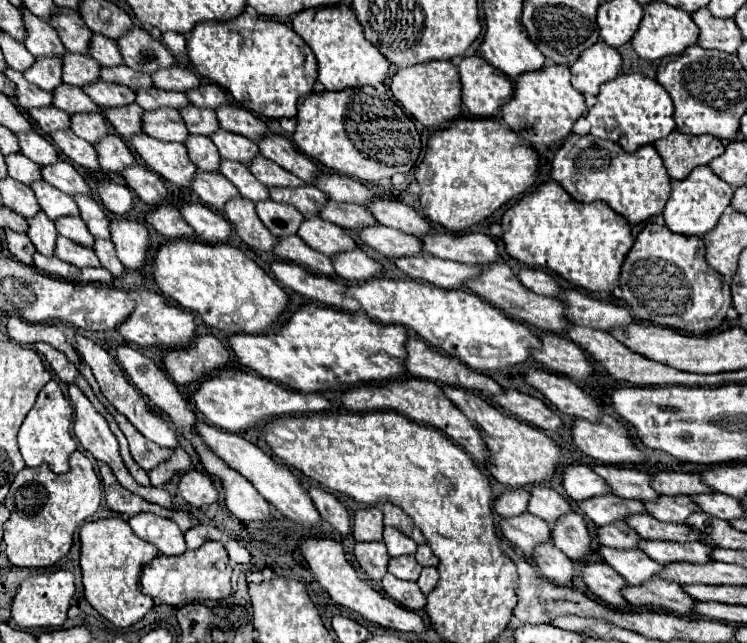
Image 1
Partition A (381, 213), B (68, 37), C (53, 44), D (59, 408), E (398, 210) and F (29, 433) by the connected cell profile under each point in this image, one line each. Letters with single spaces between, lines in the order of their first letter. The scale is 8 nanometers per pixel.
A E
B
C
D F

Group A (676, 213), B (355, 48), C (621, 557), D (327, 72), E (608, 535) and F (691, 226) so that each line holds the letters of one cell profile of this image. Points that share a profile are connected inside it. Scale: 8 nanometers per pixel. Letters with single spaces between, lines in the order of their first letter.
A F
B D
C
E

